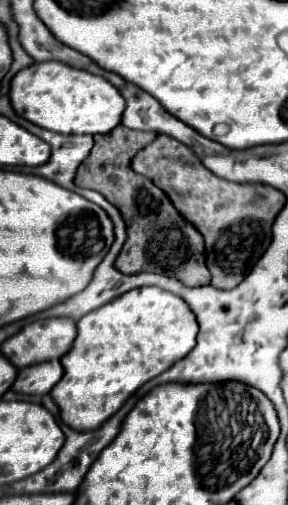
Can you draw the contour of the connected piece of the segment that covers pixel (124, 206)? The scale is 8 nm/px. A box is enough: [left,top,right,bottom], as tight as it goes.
[75,126,211,286]

